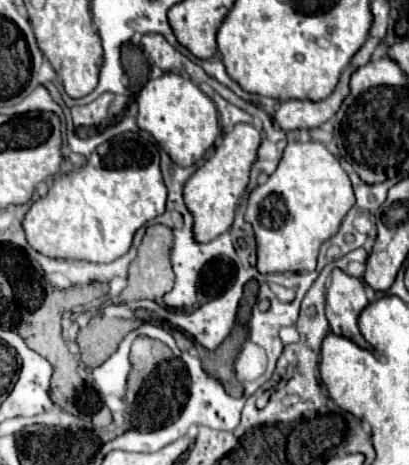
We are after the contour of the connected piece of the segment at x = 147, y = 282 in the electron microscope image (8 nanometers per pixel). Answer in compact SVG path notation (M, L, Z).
M154 224L154 226L148 226L146 228L144 240L142 240L142 244L138 248L138 256L130 264L128 286L118 296L120 302L132 302L132 300L142 300L142 298L156 300L158 304L162 302L162 296L166 292L170 292L172 286L174 286L174 272L172 272L172 264L170 264L172 240L174 240L174 236L172 236L172 230L168 226Z

